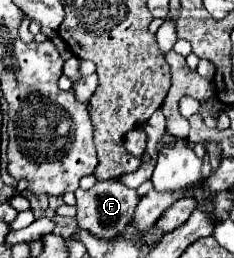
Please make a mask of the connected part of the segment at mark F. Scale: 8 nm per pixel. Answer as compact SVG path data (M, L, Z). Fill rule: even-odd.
M97 181L95 187L89 191L77 189L77 223L81 229L93 233L93 237L101 237L103 241L113 241L113 237L121 237L125 233L125 227L129 221L133 221L133 211L137 207L137 193L135 189L129 189L121 185L119 181Z

